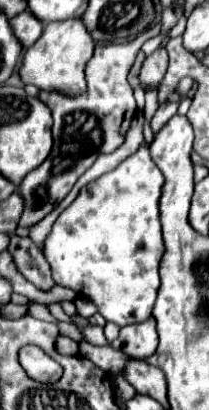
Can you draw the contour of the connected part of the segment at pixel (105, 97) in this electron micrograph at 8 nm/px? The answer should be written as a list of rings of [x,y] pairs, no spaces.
[[[157,23],[147,31],[138,34],[133,41],[127,43],[111,43],[97,45],[95,55],[87,63],[87,91],[75,97],[41,91],[39,99],[53,113],[53,149],[39,165],[25,177],[19,185],[19,193],[25,199],[25,209],[19,225],[35,225],[39,223],[53,207],[71,191],[75,181],[93,165],[99,153],[113,153],[125,141],[125,133],[131,125],[131,119],[137,113],[137,103],[133,97],[133,89],[127,83],[127,73],[135,61],[137,51],[146,40],[160,34],[161,24]]]

